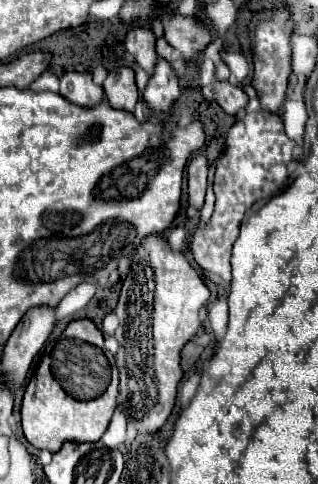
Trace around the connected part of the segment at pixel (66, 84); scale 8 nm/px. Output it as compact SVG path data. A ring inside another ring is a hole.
M65 72L61 76L61 96L79 106L93 106L103 100L103 86L93 82L91 72Z

